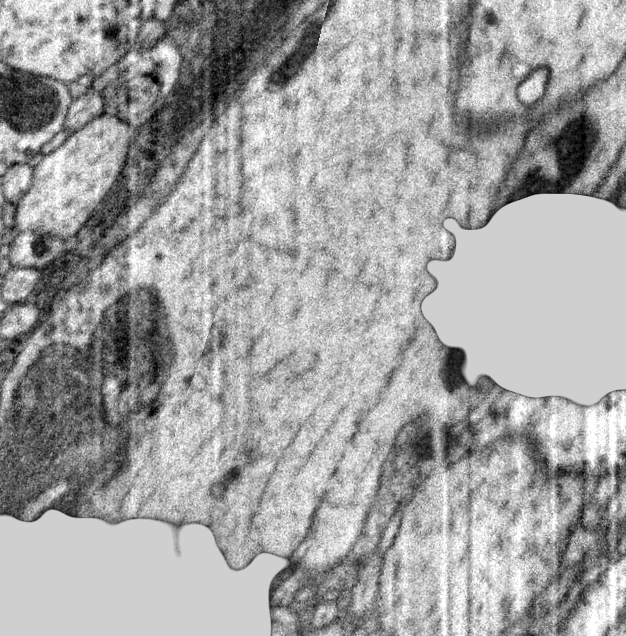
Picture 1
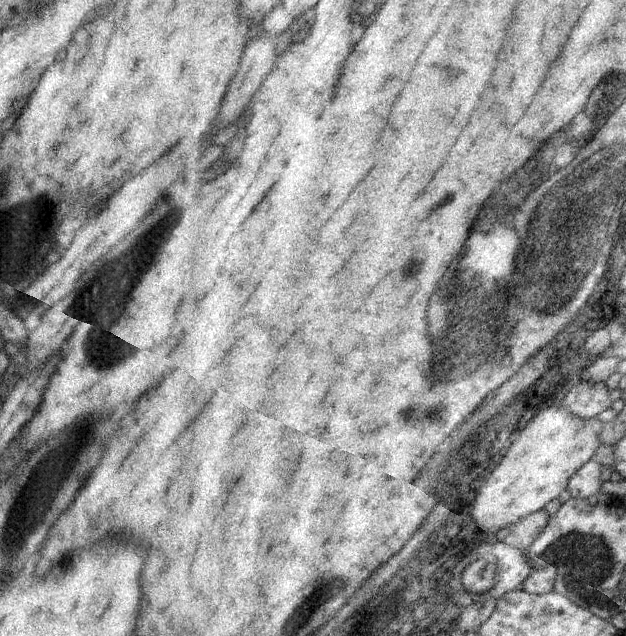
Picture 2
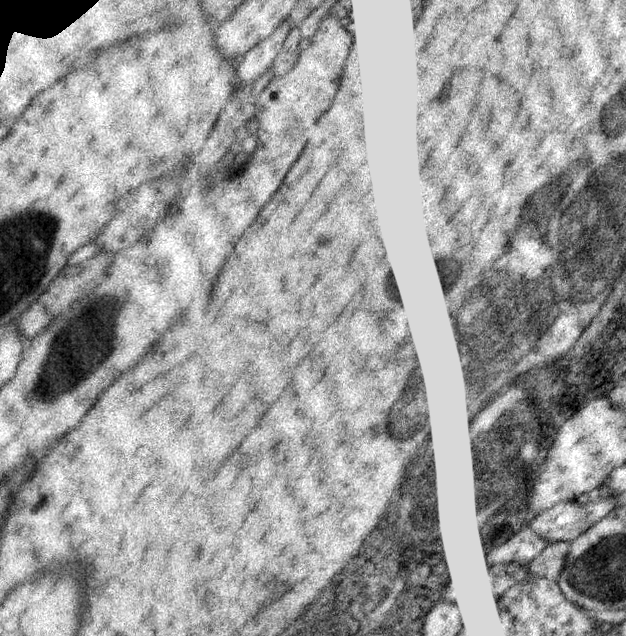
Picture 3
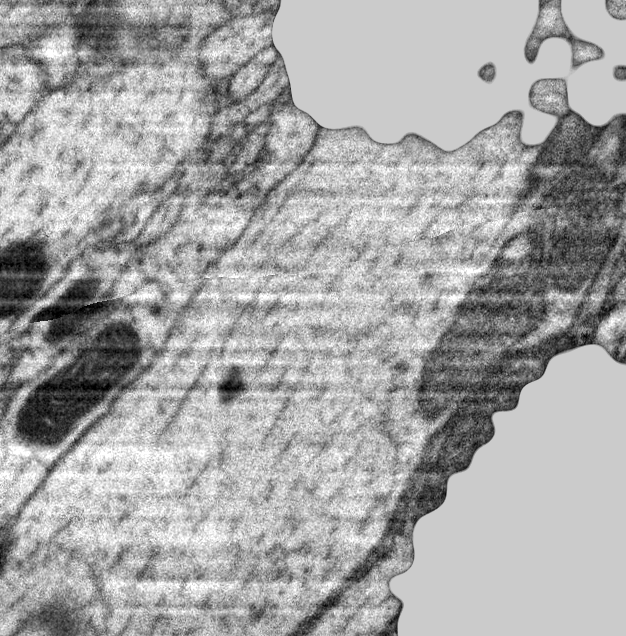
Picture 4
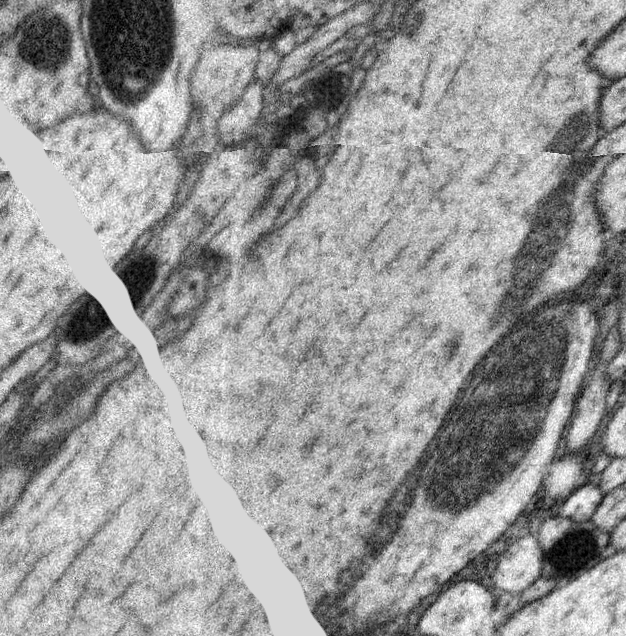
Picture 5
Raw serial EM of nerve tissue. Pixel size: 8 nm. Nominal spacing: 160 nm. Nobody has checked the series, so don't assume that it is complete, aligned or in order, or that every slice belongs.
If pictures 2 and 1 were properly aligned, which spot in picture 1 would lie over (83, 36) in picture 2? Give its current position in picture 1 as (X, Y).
(553, 559)

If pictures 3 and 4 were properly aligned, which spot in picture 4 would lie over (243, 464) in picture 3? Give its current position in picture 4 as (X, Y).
(268, 459)

